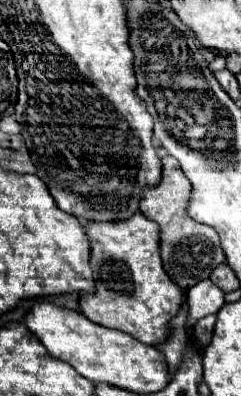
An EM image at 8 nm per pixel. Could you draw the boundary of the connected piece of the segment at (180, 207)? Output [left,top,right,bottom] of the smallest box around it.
[139,155,225,289]

